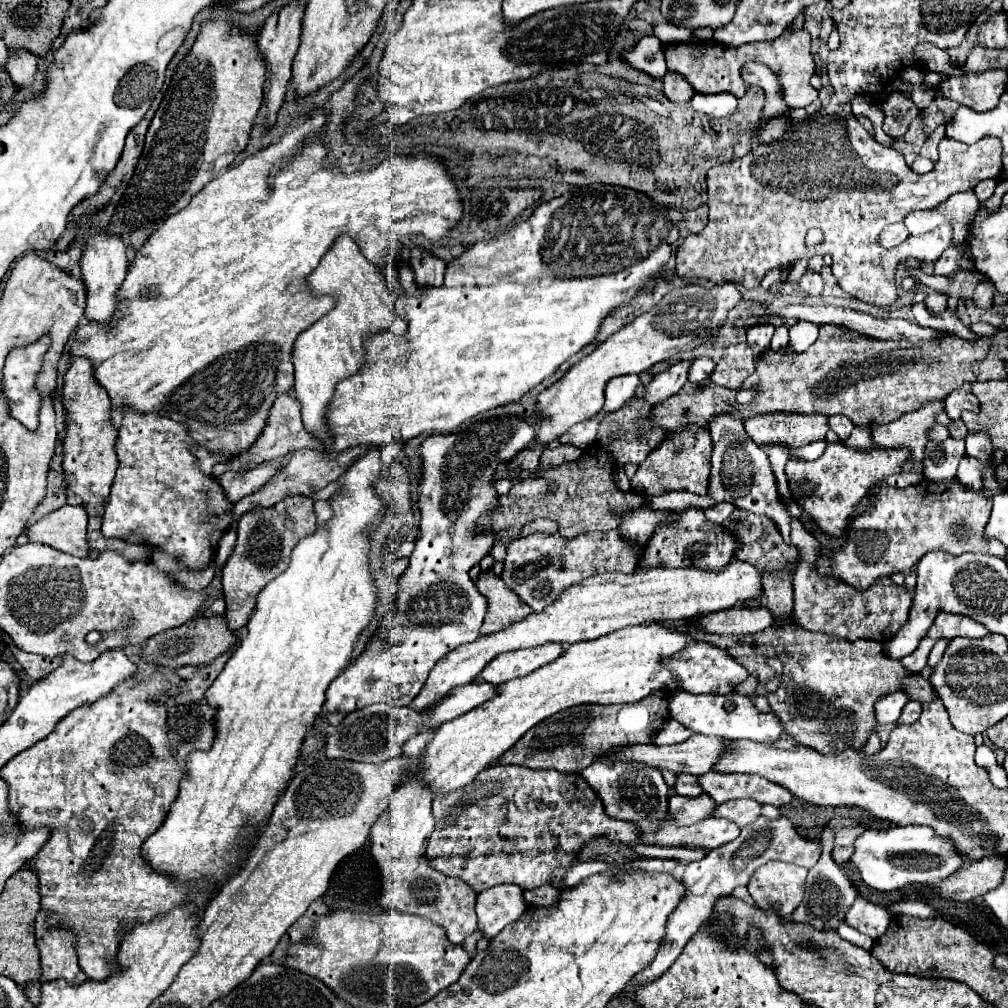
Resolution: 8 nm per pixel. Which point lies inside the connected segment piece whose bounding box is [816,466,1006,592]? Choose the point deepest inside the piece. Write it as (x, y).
(902, 524)

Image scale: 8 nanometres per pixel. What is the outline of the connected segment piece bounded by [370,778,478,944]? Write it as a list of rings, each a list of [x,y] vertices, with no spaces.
[[[408,778],[394,792],[390,808],[370,832],[370,854],[376,860],[381,875],[378,903],[385,910],[430,918],[434,924],[446,930],[446,938],[452,944],[462,944],[462,940],[470,936],[478,926],[474,912],[476,892],[462,878],[452,878],[430,868],[424,850],[434,828],[436,820],[432,816],[432,796],[428,796],[428,790],[416,778]]]

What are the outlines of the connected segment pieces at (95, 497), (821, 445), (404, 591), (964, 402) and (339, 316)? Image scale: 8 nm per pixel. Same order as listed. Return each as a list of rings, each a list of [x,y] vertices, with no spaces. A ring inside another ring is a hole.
[[[72,358],[68,364],[68,370],[64,374],[64,408],[66,408],[66,440],[64,440],[64,454],[62,454],[62,468],[64,468],[64,480],[68,484],[68,490],[74,490],[76,496],[84,500],[84,508],[88,512],[88,544],[92,554],[100,554],[104,550],[116,550],[122,552],[128,560],[144,560],[148,556],[148,550],[152,548],[144,544],[126,544],[124,540],[104,538],[100,532],[104,506],[110,494],[110,486],[116,474],[116,428],[110,420],[110,400],[104,388],[96,384],[90,360],[86,358]],[[68,474],[72,474],[72,482],[68,480]]]
[[[822,440],[822,442],[812,442],[812,444],[804,446],[804,448],[790,450],[790,454],[792,454],[792,456],[798,456],[798,458],[804,458],[804,460],[816,460],[816,458],[820,458],[820,456],[824,454],[826,444],[828,444],[828,442],[824,442],[824,440]]]
[[[494,416],[488,420],[472,422],[450,434],[430,434],[420,444],[422,456],[422,474],[420,474],[420,538],[416,540],[416,548],[410,554],[408,568],[398,578],[396,592],[396,614],[394,626],[376,632],[364,652],[336,678],[328,688],[328,700],[324,704],[326,712],[354,712],[358,708],[370,706],[374,702],[384,702],[392,706],[408,706],[416,694],[422,690],[426,676],[434,668],[434,664],[446,656],[450,650],[460,644],[474,642],[480,636],[480,626],[488,612],[488,600],[476,590],[476,584],[468,576],[468,570],[478,564],[480,556],[486,556],[492,548],[492,536],[476,536],[472,528],[476,520],[488,512],[488,508],[496,506],[496,490],[490,484],[492,474],[500,462],[514,458],[520,450],[528,448],[536,438],[534,424],[526,422],[518,416]]]
[[[958,388],[954,392],[950,392],[946,398],[944,398],[944,412],[948,414],[950,420],[958,420],[962,416],[964,410],[972,410],[972,412],[978,412],[980,404],[976,400],[976,396],[972,396],[970,388]]]
[[[340,234],[316,270],[312,270],[308,288],[316,292],[316,296],[332,296],[336,306],[296,338],[292,352],[294,396],[302,406],[304,428],[330,448],[332,440],[326,428],[326,408],[334,396],[336,384],[360,370],[364,360],[362,340],[378,330],[392,330],[400,336],[408,326],[394,310],[394,300],[386,288],[382,270],[362,256],[358,244],[348,234]]]

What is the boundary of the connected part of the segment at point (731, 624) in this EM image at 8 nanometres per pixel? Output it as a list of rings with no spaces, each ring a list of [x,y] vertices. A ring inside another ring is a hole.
[[[766,606],[732,608],[732,612],[716,612],[716,616],[700,616],[700,620],[704,620],[704,628],[708,628],[708,632],[722,636],[752,636],[764,628],[774,626],[776,622],[774,614]]]

